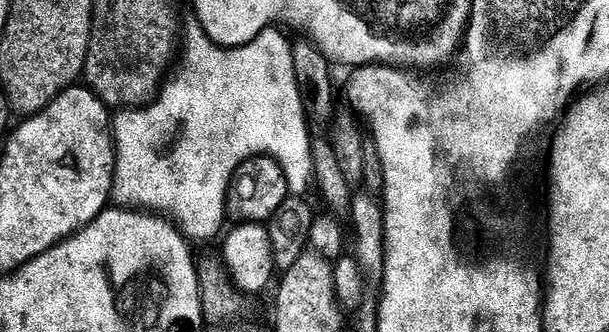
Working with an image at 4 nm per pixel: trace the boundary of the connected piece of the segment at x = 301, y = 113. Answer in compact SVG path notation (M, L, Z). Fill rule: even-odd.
M189 17L188 27L184 30L184 59L180 62L180 71L169 82L167 79L143 108L124 108L113 117L112 137L116 143L118 168L112 177L111 197L117 207L159 212L174 220L185 239L193 243L208 242L211 238L221 237L220 229L224 226L228 205L228 185L246 160L267 154L285 167L297 165L295 177L313 177L314 170L309 165L312 160L310 118L295 80L292 44L276 29L263 30L244 46L225 48L215 46L204 35L199 20Z

